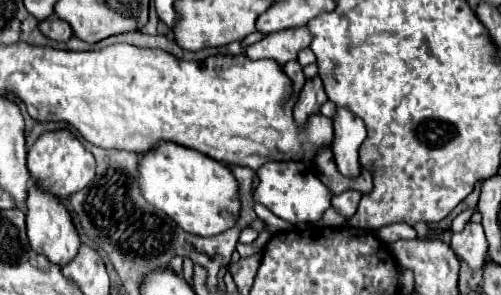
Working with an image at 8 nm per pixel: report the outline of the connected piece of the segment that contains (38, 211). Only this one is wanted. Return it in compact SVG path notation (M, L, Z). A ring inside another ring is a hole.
M30 182L28 198L26 198L26 226L28 226L28 240L32 250L44 254L54 264L64 266L76 256L80 248L80 238L72 224L70 212L58 198L52 198L52 194L44 194L44 190L36 190L34 182Z

